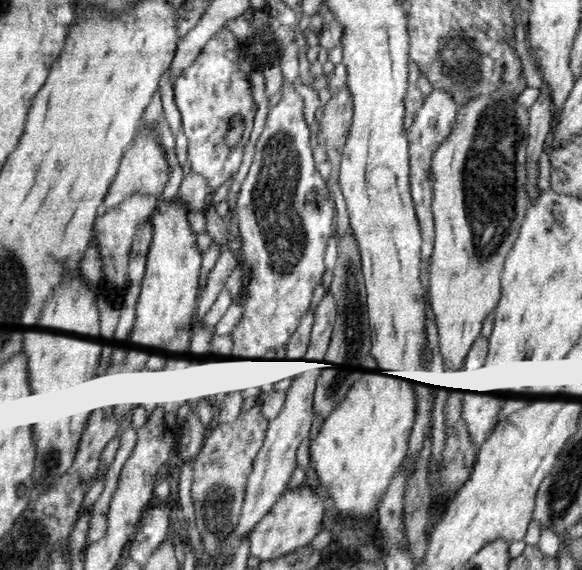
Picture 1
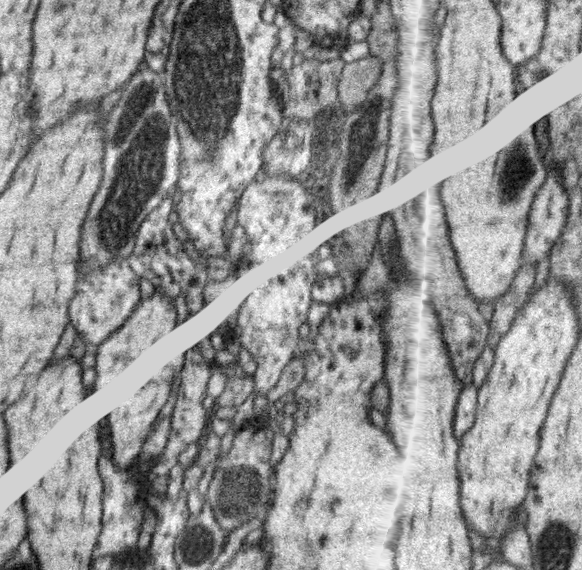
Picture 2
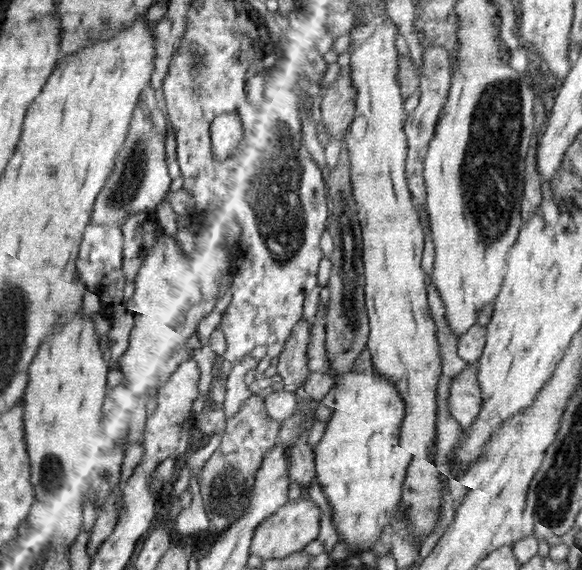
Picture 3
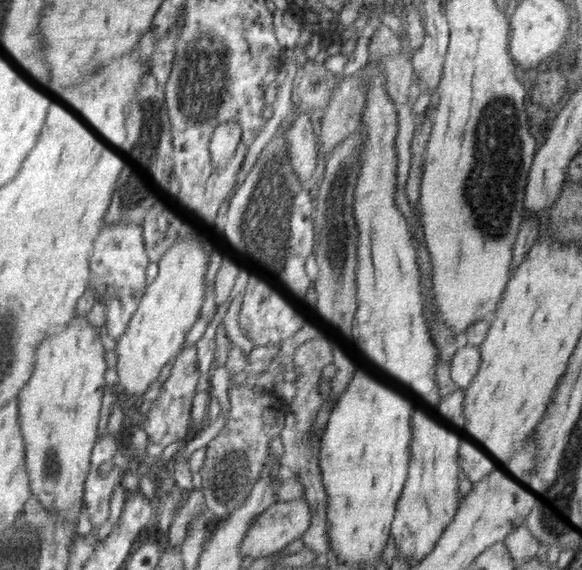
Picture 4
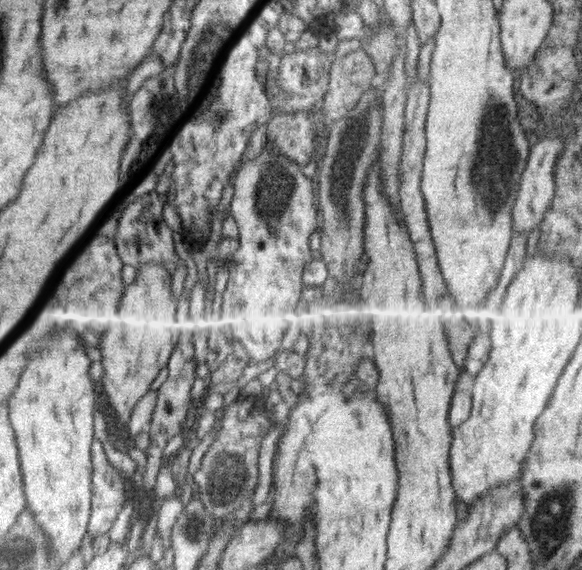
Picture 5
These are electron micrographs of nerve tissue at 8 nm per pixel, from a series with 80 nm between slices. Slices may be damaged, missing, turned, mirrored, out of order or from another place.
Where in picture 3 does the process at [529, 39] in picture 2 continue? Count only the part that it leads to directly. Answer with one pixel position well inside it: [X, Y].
[548, 7]

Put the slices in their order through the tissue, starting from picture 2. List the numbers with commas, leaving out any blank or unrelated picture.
2, 5, 4, 3, 1

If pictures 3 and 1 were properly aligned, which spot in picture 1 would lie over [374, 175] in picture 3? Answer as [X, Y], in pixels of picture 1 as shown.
[376, 182]

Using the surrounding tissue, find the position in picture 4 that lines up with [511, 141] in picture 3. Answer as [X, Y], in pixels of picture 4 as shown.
[510, 156]

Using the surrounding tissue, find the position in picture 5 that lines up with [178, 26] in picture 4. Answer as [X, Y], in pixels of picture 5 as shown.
[190, 30]

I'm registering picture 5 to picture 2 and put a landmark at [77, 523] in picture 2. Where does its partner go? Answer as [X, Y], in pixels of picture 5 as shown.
[72, 505]

